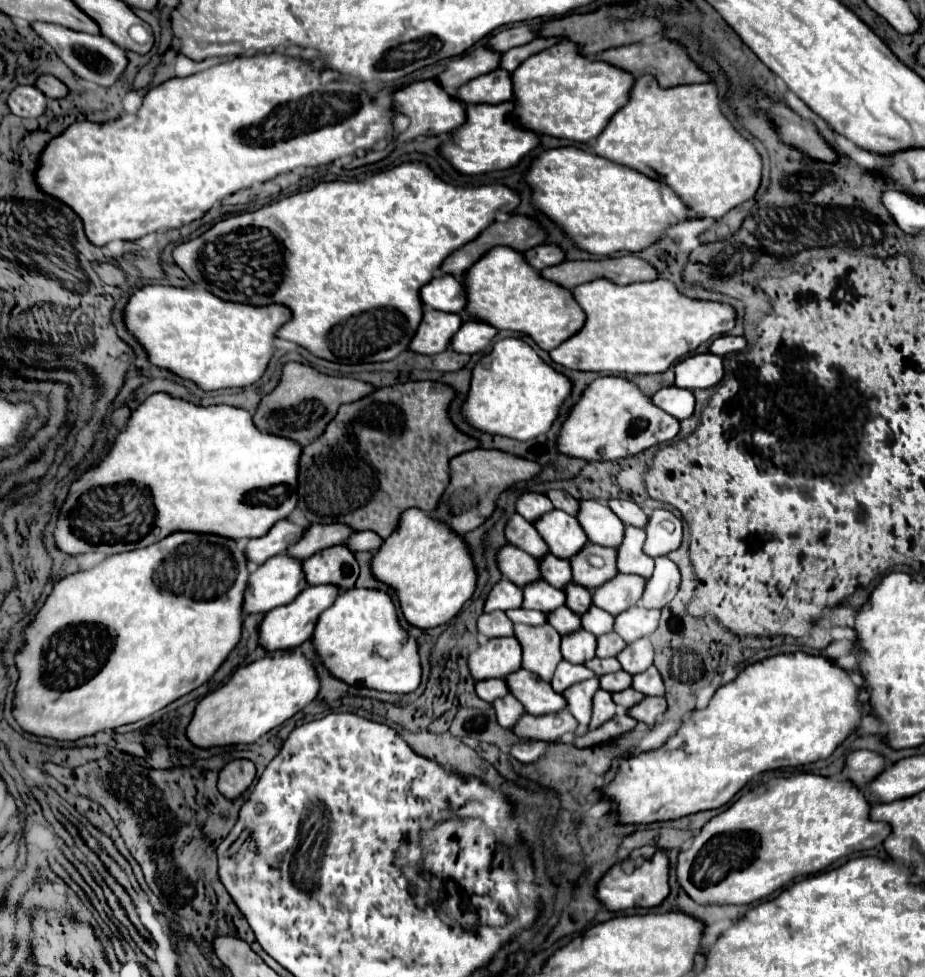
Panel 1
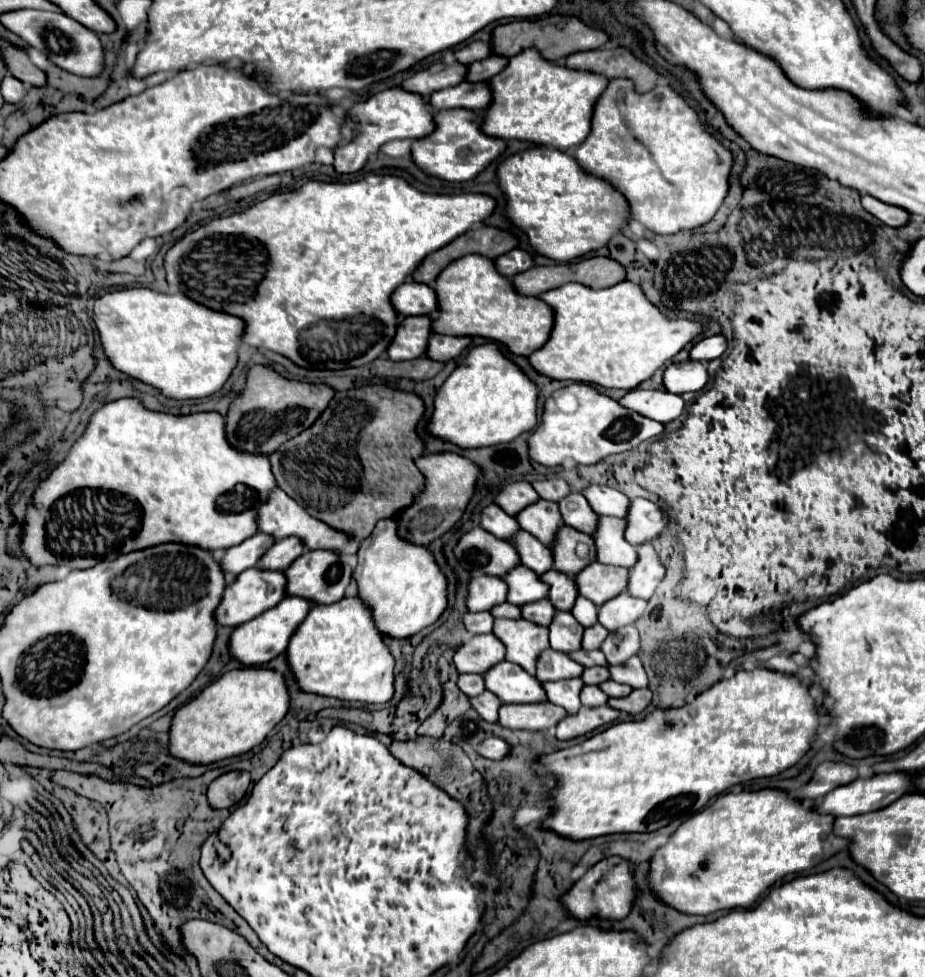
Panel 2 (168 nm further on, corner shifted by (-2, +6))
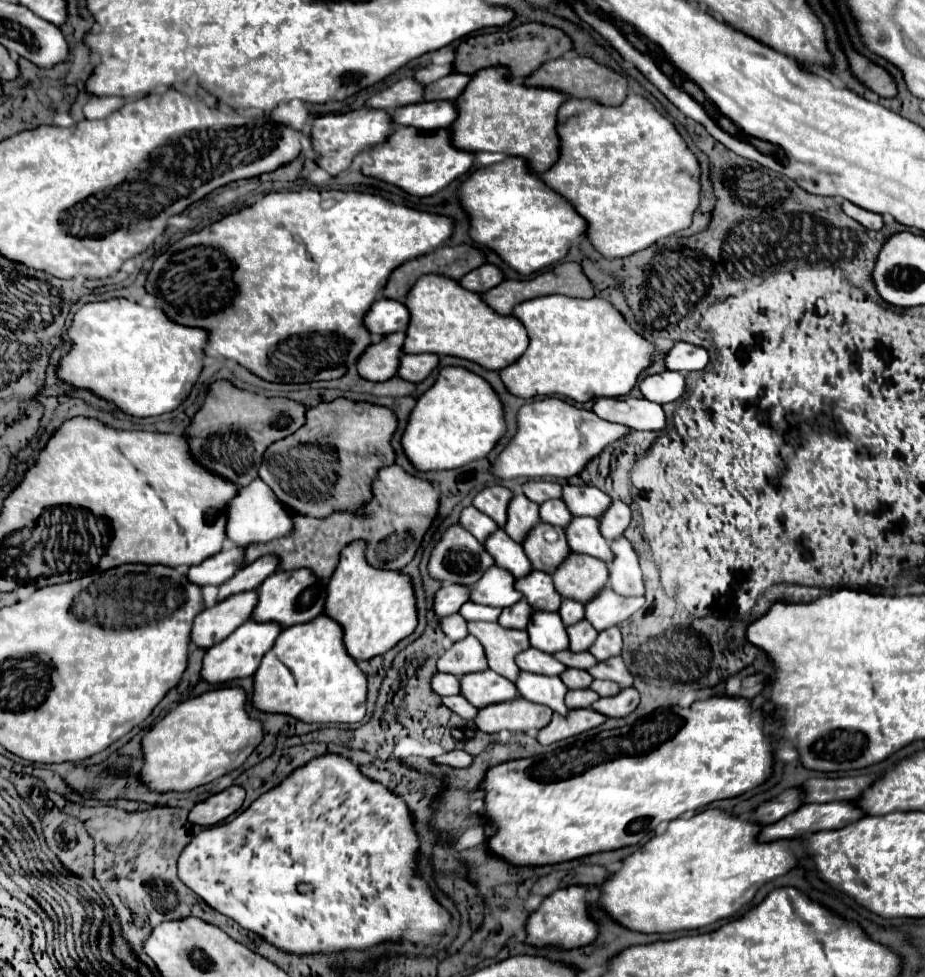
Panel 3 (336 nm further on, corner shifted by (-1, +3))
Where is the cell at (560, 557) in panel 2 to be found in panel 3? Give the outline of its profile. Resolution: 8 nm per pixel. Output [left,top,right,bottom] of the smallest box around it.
[521,523,571,573]

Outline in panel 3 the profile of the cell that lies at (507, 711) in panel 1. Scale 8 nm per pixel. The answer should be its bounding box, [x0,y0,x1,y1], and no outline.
[441,695,477,719]

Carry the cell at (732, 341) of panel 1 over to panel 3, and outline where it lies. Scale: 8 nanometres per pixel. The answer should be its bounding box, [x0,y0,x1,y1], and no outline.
[665,343,709,371]

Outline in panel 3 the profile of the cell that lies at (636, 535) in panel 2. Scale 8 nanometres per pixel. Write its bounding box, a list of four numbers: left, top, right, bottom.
[599,501,631,541]

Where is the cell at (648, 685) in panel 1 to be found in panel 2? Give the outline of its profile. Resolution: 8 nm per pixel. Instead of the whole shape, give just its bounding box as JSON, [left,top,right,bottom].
[610,656,648,688]

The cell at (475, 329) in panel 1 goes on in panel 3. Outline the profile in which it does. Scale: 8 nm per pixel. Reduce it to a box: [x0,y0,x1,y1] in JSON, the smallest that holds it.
[397,353,439,383]

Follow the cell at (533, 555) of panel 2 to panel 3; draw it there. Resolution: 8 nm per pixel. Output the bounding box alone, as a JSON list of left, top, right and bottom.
[483,529,531,579]

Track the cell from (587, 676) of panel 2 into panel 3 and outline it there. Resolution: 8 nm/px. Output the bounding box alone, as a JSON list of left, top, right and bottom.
[559,669,593,689]

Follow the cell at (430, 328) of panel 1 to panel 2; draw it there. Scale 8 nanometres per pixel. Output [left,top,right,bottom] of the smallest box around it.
[388,316,432,360]

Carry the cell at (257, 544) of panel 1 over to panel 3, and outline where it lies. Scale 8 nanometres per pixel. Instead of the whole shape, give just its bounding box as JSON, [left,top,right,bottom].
[187,545,245,606]

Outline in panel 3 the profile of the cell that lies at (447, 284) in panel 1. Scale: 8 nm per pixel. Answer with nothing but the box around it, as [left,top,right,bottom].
[367,297,409,335]

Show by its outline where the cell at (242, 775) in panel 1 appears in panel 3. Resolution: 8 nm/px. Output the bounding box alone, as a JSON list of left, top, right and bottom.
[187,785,245,827]

